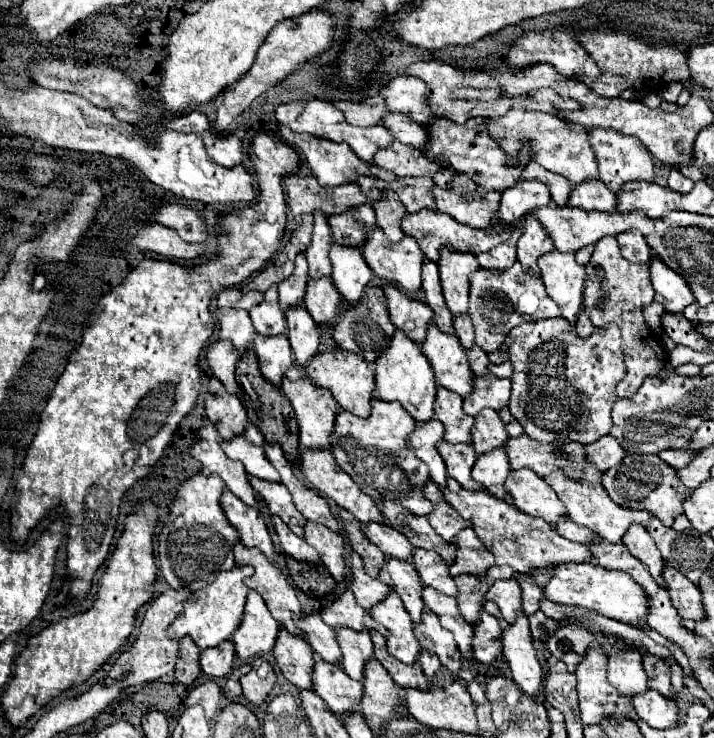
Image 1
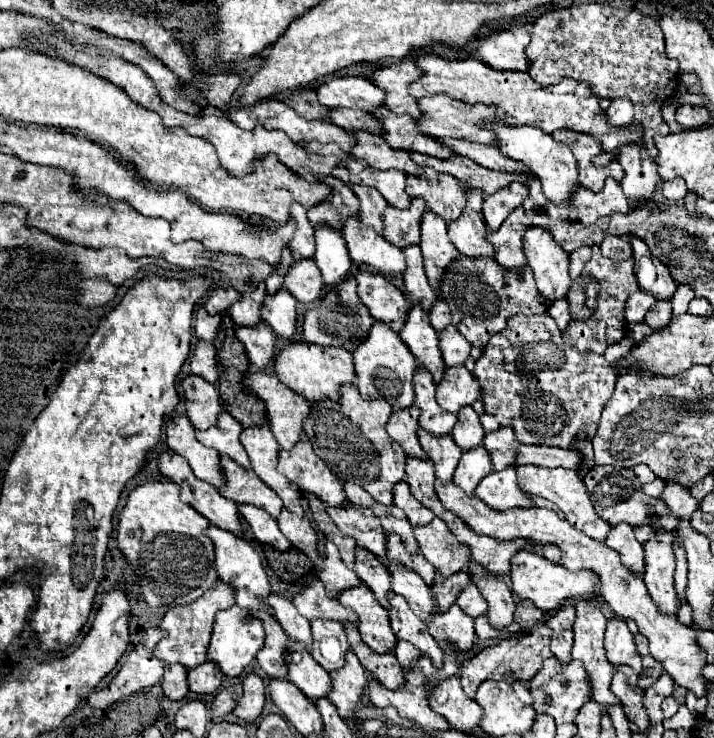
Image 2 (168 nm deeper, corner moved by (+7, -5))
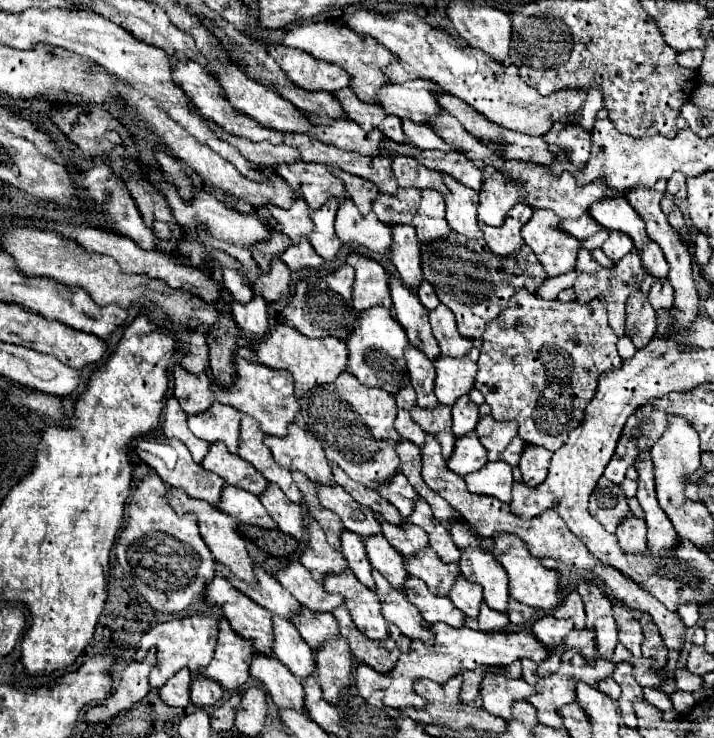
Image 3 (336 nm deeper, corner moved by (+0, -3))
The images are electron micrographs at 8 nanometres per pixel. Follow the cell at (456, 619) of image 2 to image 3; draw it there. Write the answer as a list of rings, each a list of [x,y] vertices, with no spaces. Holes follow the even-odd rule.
[[[412,577],[412,583],[408,583],[408,601],[412,601],[418,611],[422,613],[424,621],[428,625],[434,625],[434,623],[446,623],[450,627],[462,627],[464,625],[464,619],[466,615],[460,613],[454,603],[448,599],[448,597],[436,597],[428,591],[426,583]]]

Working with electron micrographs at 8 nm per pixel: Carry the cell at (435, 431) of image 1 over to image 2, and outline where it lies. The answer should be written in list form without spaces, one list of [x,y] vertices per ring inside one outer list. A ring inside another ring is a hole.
[[[411,405],[409,409],[395,409],[389,417],[387,433],[393,441],[397,441],[403,447],[407,455],[417,457],[417,459],[427,459],[417,439],[417,427],[419,427],[417,417],[419,417],[417,405]]]

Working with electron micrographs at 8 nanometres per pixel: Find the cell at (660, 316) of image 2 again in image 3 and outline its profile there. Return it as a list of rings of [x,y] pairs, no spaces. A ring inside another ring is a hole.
[[[654,281],[648,293],[648,301],[652,303],[654,311],[668,311],[674,303],[674,289],[670,281]]]

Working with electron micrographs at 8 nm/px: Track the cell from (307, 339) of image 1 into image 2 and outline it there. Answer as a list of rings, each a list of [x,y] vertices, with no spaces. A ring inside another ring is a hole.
[[[279,289],[275,295],[265,295],[265,301],[261,303],[261,319],[283,339],[293,339],[297,333],[297,299],[287,293],[287,289]]]

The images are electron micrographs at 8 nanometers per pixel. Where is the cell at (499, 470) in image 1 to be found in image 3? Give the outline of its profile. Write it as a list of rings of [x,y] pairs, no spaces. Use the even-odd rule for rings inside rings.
[[[472,433],[472,435],[464,435],[464,439],[456,441],[456,451],[452,455],[452,461],[448,461],[448,467],[456,475],[466,477],[466,475],[486,467],[486,463],[488,463],[486,449],[480,443],[478,435]]]

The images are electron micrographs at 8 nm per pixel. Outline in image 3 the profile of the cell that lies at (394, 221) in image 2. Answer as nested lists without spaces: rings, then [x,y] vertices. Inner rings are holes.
[[[400,189],[396,195],[380,193],[372,203],[372,211],[384,225],[394,227],[396,223],[412,223],[418,205],[420,205],[418,189]]]

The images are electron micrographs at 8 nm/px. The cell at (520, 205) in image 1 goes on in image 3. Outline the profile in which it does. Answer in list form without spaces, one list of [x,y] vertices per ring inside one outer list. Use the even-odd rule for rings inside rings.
[[[494,167],[484,169],[484,187],[480,189],[478,203],[478,219],[486,225],[500,227],[508,215],[508,211],[520,199],[520,185]]]

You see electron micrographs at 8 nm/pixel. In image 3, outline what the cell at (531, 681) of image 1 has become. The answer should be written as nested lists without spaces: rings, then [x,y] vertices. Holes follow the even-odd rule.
[[[454,523],[450,529],[454,543],[460,549],[460,573],[472,583],[484,587],[484,601],[488,607],[506,613],[508,611],[508,573],[500,563],[496,563],[490,551],[478,547],[466,523]]]

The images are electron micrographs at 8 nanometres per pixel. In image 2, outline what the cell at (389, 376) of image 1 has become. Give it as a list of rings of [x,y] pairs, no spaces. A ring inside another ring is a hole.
[[[375,321],[373,329],[369,329],[369,337],[353,351],[355,361],[355,375],[357,375],[357,389],[365,399],[381,399],[385,395],[397,395],[393,399],[395,407],[409,407],[413,403],[413,375],[417,369],[417,361],[389,325]]]

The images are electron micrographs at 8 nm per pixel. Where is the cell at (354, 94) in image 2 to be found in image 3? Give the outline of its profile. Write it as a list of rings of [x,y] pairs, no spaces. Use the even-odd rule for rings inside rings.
[[[272,45],[268,47],[268,53],[276,59],[280,69],[306,91],[336,93],[350,87],[350,75],[334,63],[316,61],[312,55],[284,45]]]

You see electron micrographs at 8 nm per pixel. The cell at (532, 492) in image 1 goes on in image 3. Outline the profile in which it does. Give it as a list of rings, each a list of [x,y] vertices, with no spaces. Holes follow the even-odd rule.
[[[504,461],[488,463],[484,471],[476,471],[476,475],[468,475],[464,481],[472,493],[492,495],[502,503],[512,501],[512,465]]]

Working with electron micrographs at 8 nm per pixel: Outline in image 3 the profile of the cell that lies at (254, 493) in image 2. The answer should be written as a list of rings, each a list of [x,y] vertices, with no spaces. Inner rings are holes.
[[[224,443],[210,445],[210,451],[202,467],[220,475],[226,481],[226,485],[240,487],[244,491],[254,493],[256,497],[260,497],[268,487],[268,481],[250,463],[244,463],[244,459],[240,459],[238,455],[232,455],[224,447]]]

